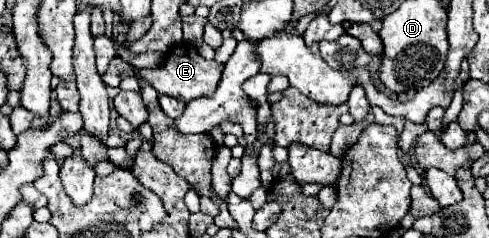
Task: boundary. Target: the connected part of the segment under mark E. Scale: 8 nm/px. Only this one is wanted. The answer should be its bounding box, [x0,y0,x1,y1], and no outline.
[136,43,224,103]

